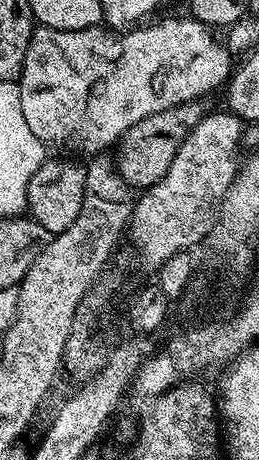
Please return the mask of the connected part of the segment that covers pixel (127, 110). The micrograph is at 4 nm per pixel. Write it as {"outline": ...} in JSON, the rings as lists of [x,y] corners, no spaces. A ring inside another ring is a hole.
{"outline":[[[164,18],[153,26],[143,26],[129,29],[124,32],[129,34],[121,38],[112,38],[113,31],[100,26],[88,26],[85,30],[59,30],[37,25],[33,29],[18,85],[26,125],[45,147],[65,150],[63,153],[68,156],[99,155],[107,151],[104,150],[107,146],[115,147],[121,136],[138,124],[138,120],[166,112],[166,108],[174,108],[178,104],[207,99],[211,90],[219,86],[220,90],[232,77],[233,51],[195,18]]]}

